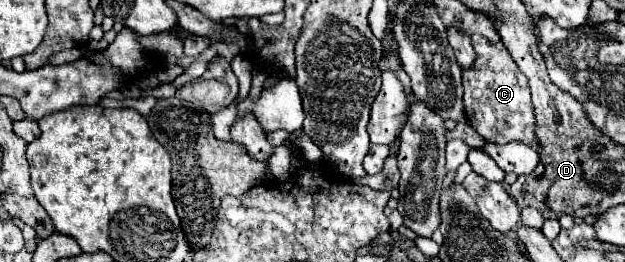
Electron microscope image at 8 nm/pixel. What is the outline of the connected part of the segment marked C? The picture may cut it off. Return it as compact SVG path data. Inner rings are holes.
M472 35L472 47L476 51L474 69L462 73L464 109L470 125L488 143L506 145L512 141L522 141L524 145L530 145L538 151L538 141L534 141L534 111L526 75L520 73L518 65L514 65L514 59L500 41L490 43L482 35Z

